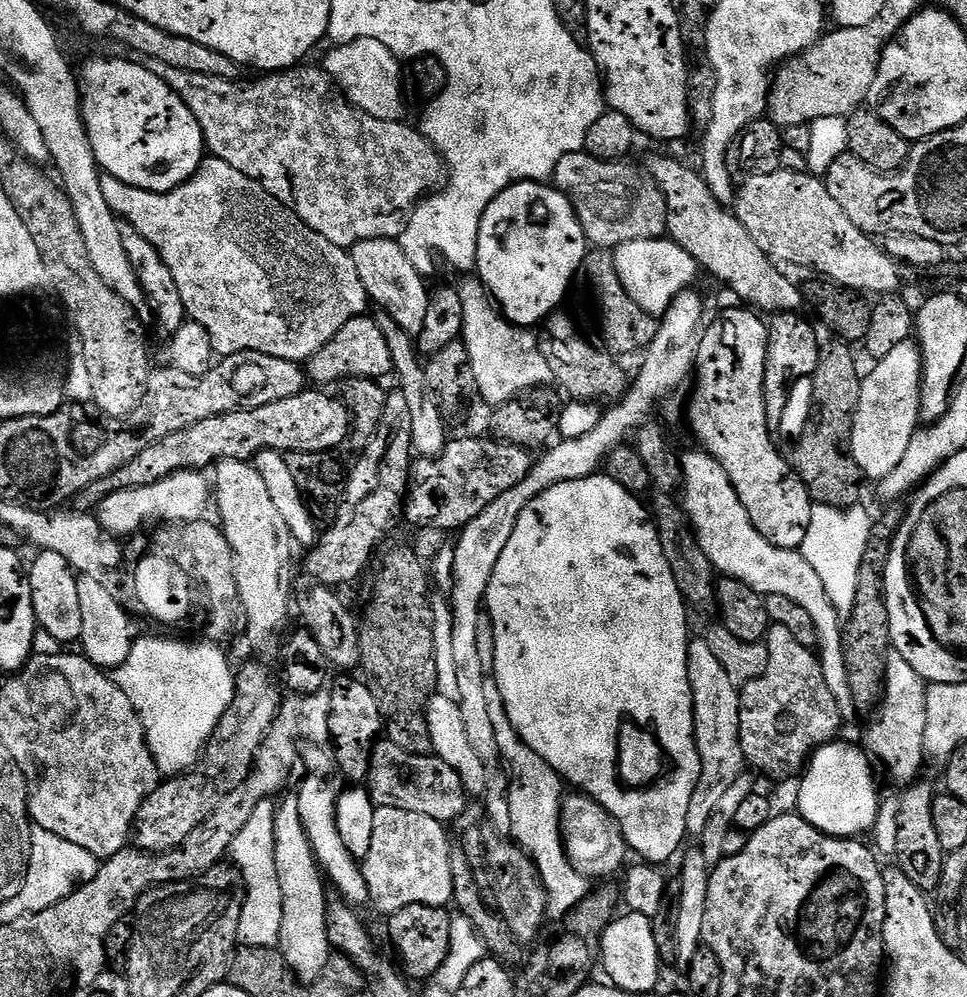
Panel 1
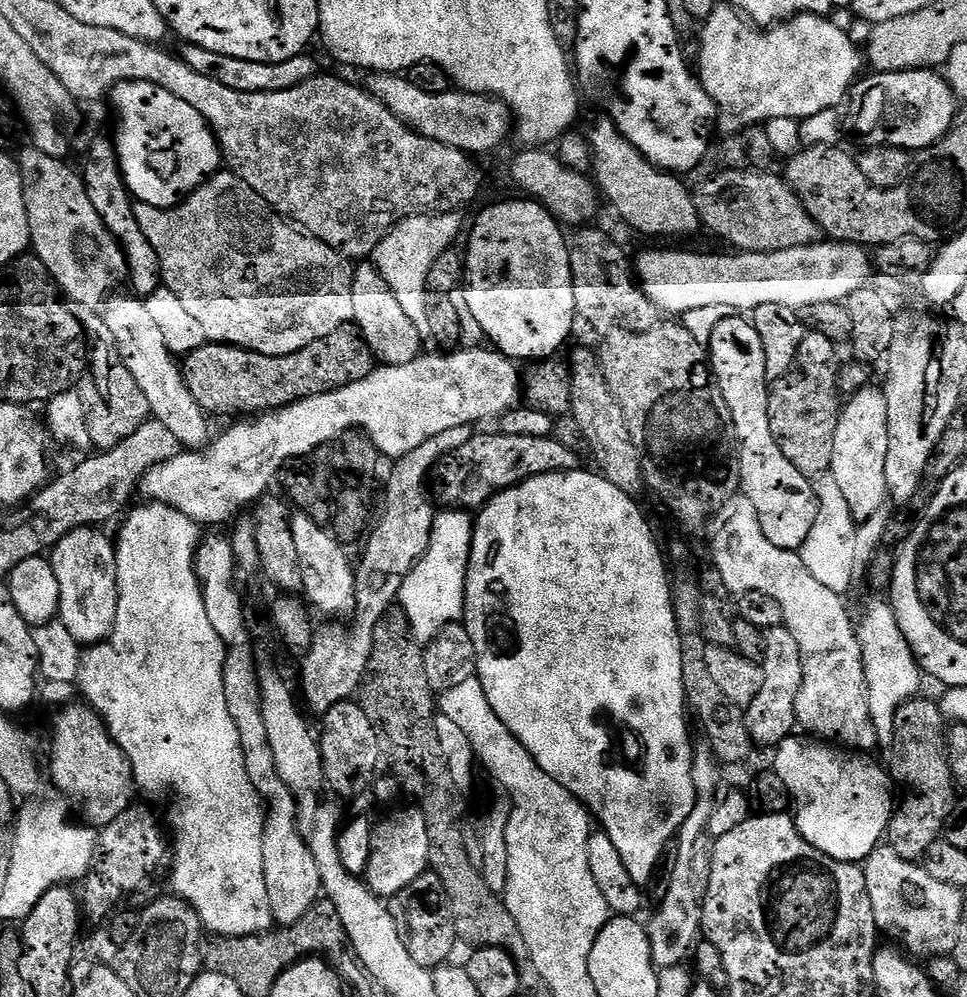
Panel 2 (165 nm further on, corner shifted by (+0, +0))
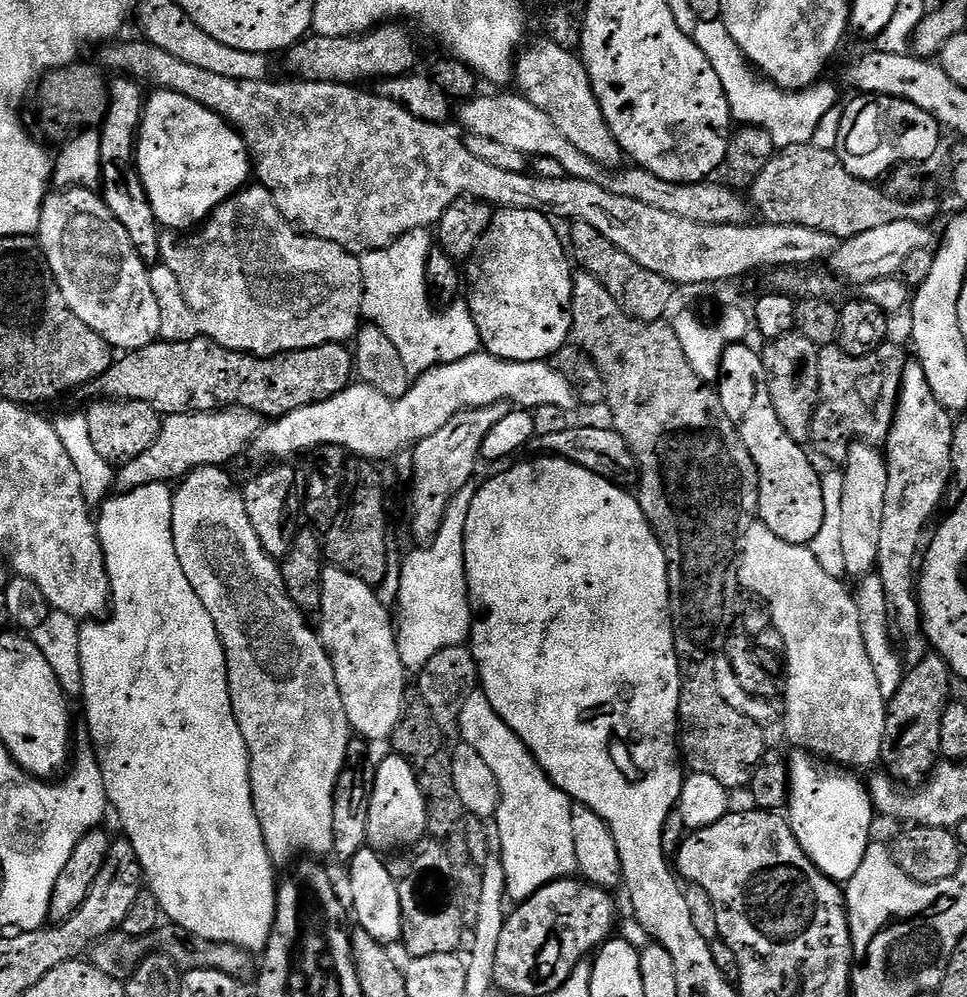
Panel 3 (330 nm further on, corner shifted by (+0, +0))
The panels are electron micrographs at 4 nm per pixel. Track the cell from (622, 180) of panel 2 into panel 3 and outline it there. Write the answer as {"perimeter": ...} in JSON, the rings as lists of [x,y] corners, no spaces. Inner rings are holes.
{"perimeter":[[[551,42],[543,43],[537,48],[525,47],[514,61],[514,84],[516,80],[519,95],[526,96],[534,106],[538,106],[538,110],[543,110],[554,126],[562,130],[562,135],[586,154],[586,158],[598,162],[605,169],[619,169],[626,157],[602,114],[584,61],[575,51]]]}

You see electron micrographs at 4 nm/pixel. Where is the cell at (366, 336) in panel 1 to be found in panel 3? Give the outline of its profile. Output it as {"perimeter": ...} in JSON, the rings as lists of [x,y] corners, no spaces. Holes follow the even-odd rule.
{"perimeter":[[[199,334],[192,341],[174,342],[161,339],[150,346],[142,346],[133,352],[124,352],[123,355],[112,363],[110,370],[102,374],[100,379],[95,381],[94,388],[101,392],[101,397],[110,400],[133,400],[134,402],[146,402],[155,412],[159,412],[161,417],[182,414],[183,412],[215,412],[218,406],[227,406],[229,408],[245,408],[254,410],[260,416],[265,418],[279,418],[298,410],[307,404],[317,404],[319,400],[325,400],[331,396],[337,396],[341,390],[348,387],[354,380],[354,356],[351,351],[347,352],[344,344],[323,344],[314,346],[306,350],[294,350],[293,352],[284,352],[280,356],[251,356],[248,352],[235,352],[218,342],[209,340],[207,336]]]}

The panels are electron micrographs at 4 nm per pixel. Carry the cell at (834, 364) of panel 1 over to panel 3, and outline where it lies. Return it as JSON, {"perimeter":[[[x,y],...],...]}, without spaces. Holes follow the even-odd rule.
{"perimeter":[[[795,330],[763,345],[762,355],[770,402],[778,414],[778,422],[797,442],[804,442],[812,435],[812,415],[820,401],[820,348],[810,338]]]}

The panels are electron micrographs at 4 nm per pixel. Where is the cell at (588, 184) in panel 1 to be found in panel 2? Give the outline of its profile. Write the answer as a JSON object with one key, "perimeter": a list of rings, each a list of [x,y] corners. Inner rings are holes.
{"perimeter":[[[532,146],[517,158],[512,164],[512,180],[520,188],[525,188],[529,197],[543,203],[544,207],[557,220],[568,224],[588,226],[600,212],[601,193],[597,185],[587,180],[583,171],[568,168],[555,151],[545,150],[540,146]],[[596,187],[596,188],[595,188]],[[597,192],[597,193],[596,193]],[[568,223],[568,224],[567,224]]]}

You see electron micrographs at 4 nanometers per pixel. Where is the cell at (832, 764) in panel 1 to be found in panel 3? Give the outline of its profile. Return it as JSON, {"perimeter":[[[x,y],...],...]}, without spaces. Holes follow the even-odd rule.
{"perimeter":[[[803,750],[793,751],[788,756],[788,769],[790,795],[786,816],[802,850],[831,880],[846,882],[854,878],[854,870],[862,866],[862,858],[873,839],[874,809],[865,781],[856,777],[859,775]]]}

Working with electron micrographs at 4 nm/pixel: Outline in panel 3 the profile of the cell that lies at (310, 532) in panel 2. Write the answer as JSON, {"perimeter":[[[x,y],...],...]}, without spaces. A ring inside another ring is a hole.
{"perimeter":[[[325,567],[320,579],[322,606],[318,617],[318,632],[334,666],[335,682],[342,696],[343,709],[349,727],[362,736],[361,739],[387,741],[406,711],[406,679],[408,673],[402,666],[396,644],[396,626],[389,609],[380,604],[373,585],[346,574],[341,568]]]}

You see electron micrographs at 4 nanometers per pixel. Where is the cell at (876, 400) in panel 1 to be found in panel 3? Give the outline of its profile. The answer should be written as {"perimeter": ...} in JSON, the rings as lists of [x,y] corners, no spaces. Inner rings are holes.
{"perimeter":[[[863,442],[853,444],[848,452],[848,459],[843,461],[845,485],[842,495],[842,549],[846,561],[846,572],[849,577],[863,578],[876,567],[878,542],[882,531],[882,506],[886,506],[886,486],[888,485],[888,461],[879,447]]]}

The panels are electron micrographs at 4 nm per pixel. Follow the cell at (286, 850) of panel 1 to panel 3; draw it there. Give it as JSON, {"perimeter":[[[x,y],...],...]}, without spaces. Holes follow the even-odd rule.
{"perimeter":[[[223,467],[195,468],[175,485],[172,493],[172,533],[174,534],[174,550],[182,562],[182,574],[190,578],[190,586],[194,586],[194,594],[206,606],[206,614],[214,622],[220,635],[220,641],[226,654],[226,670],[228,671],[228,689],[230,690],[230,706],[234,710],[234,718],[238,722],[238,730],[242,730],[242,738],[246,738],[246,750],[250,758],[250,790],[254,802],[254,814],[258,818],[258,826],[262,826],[262,838],[266,842],[266,850],[270,854],[273,865],[291,865],[297,858],[307,854],[312,858],[327,857],[332,851],[334,842],[334,790],[340,777],[340,771],[348,763],[348,746],[350,743],[350,727],[343,709],[342,696],[335,682],[334,666],[328,651],[324,648],[321,637],[315,627],[308,628],[309,621],[290,602],[286,586],[282,582],[280,565],[273,557],[262,550],[262,542],[258,542],[258,534],[254,534],[254,526],[246,515],[244,494],[239,487],[232,485]]]}

